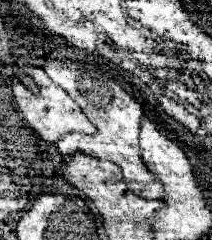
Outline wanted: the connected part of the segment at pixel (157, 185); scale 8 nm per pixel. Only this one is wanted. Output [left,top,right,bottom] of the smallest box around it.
[43,63,165,199]

